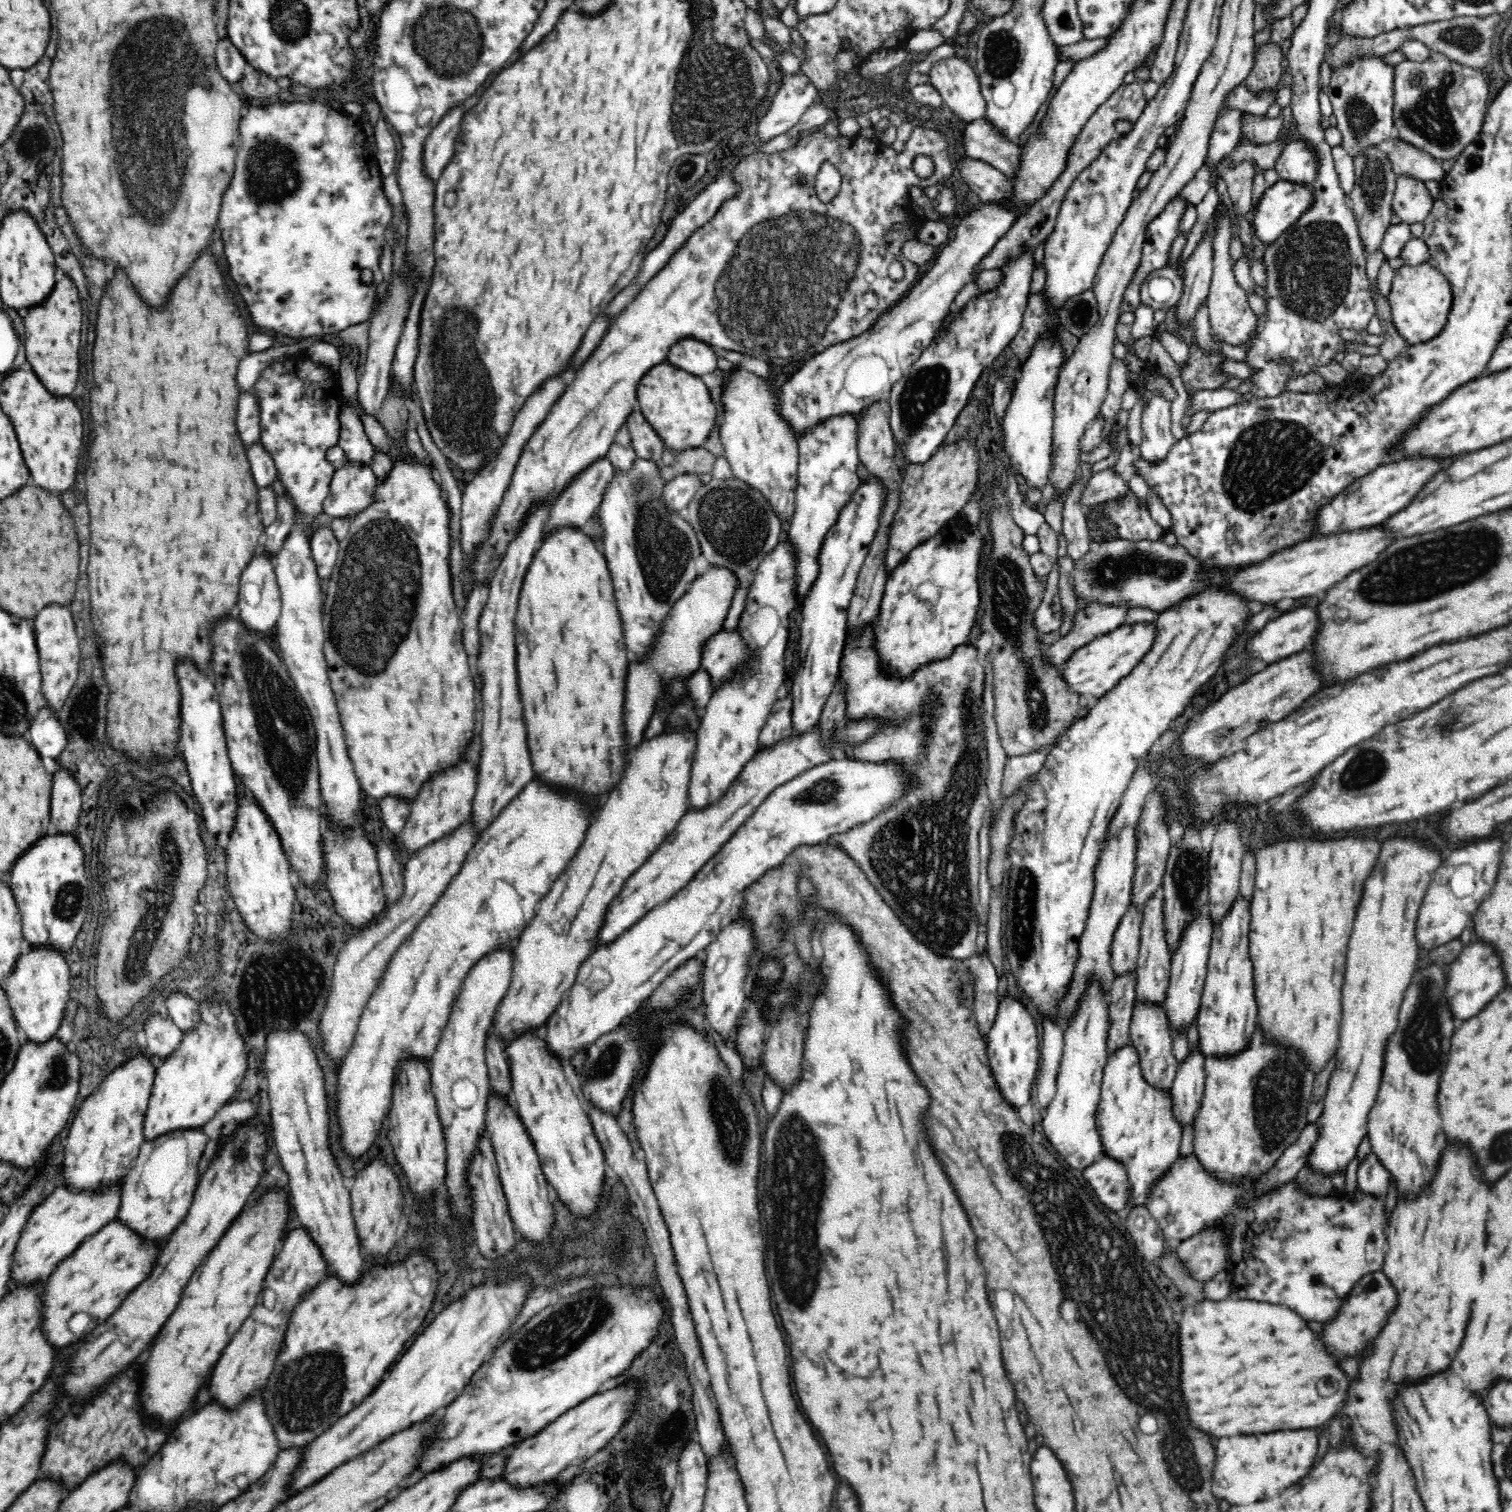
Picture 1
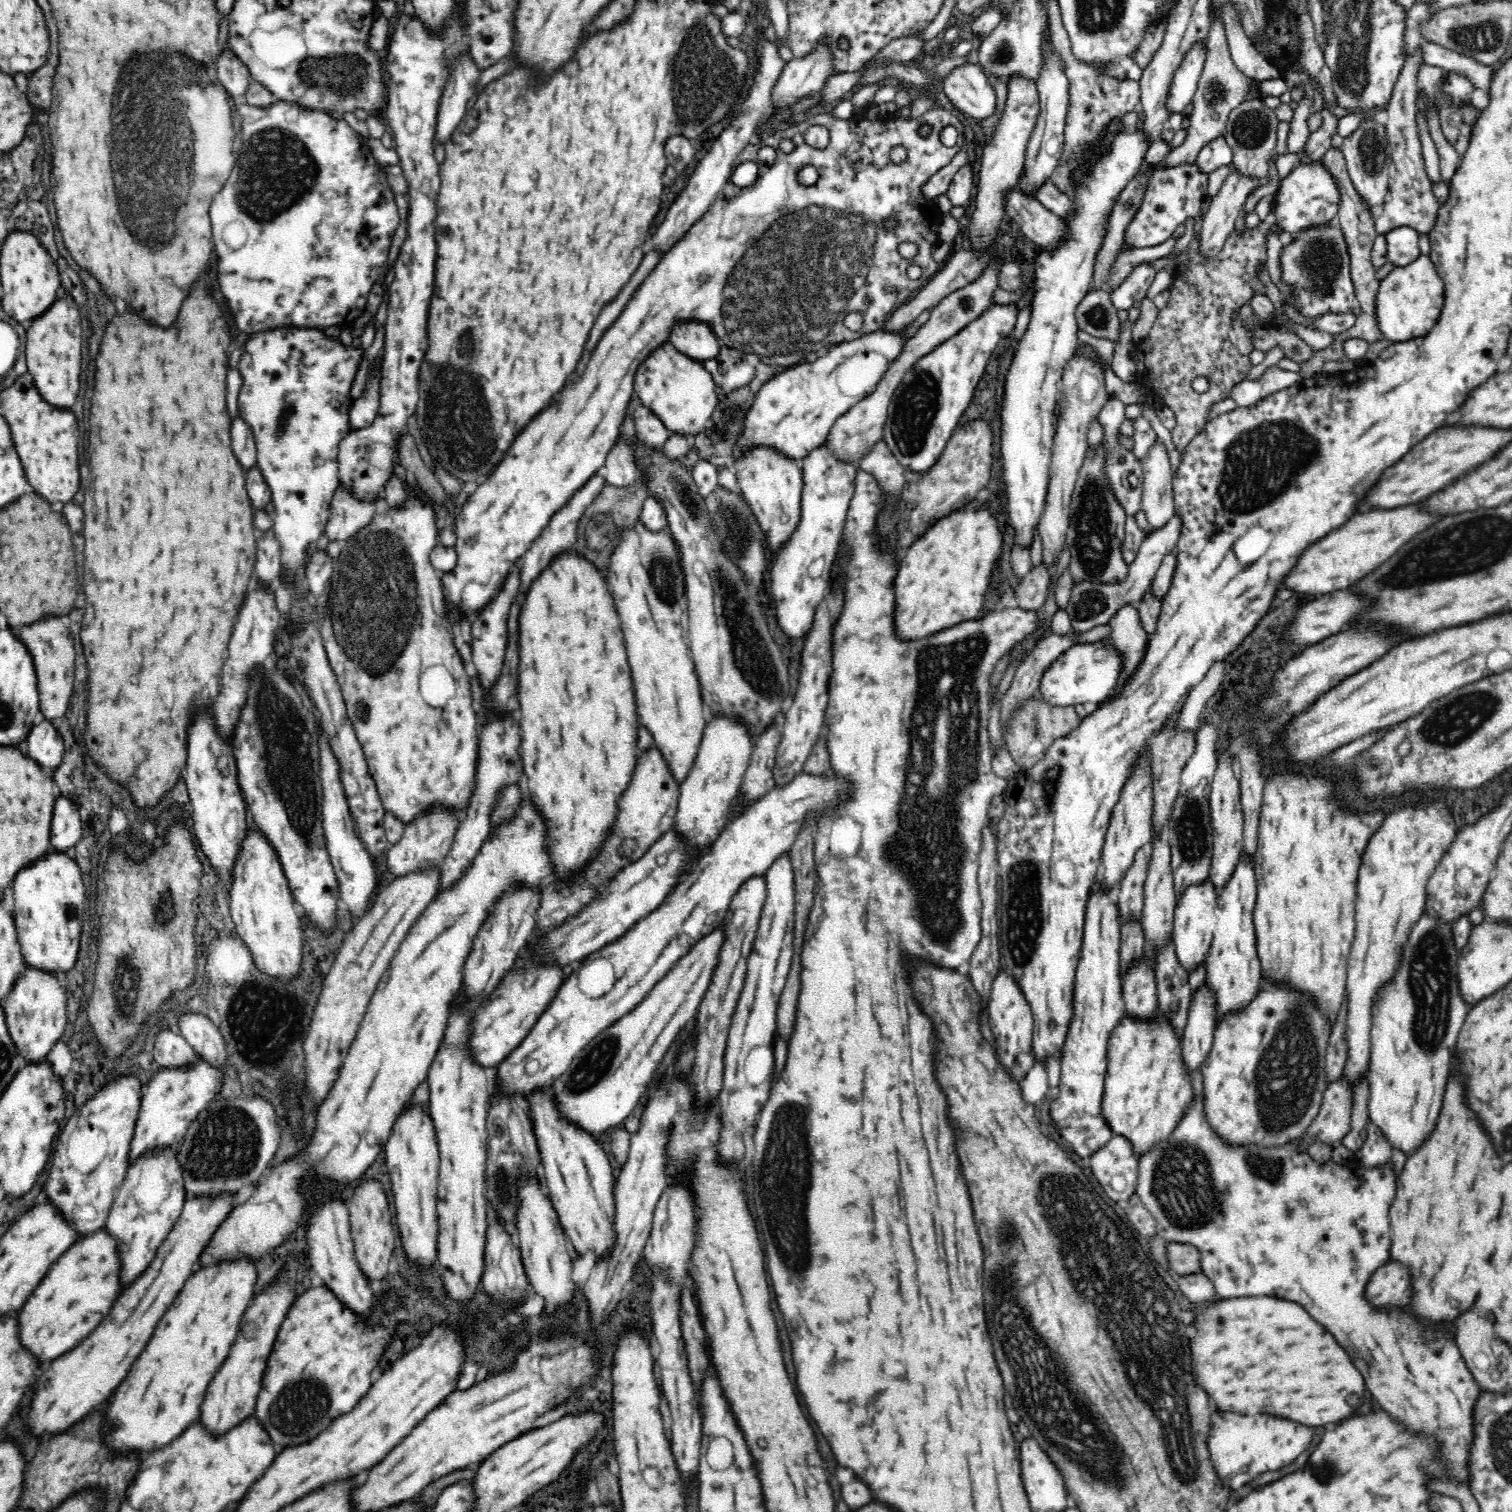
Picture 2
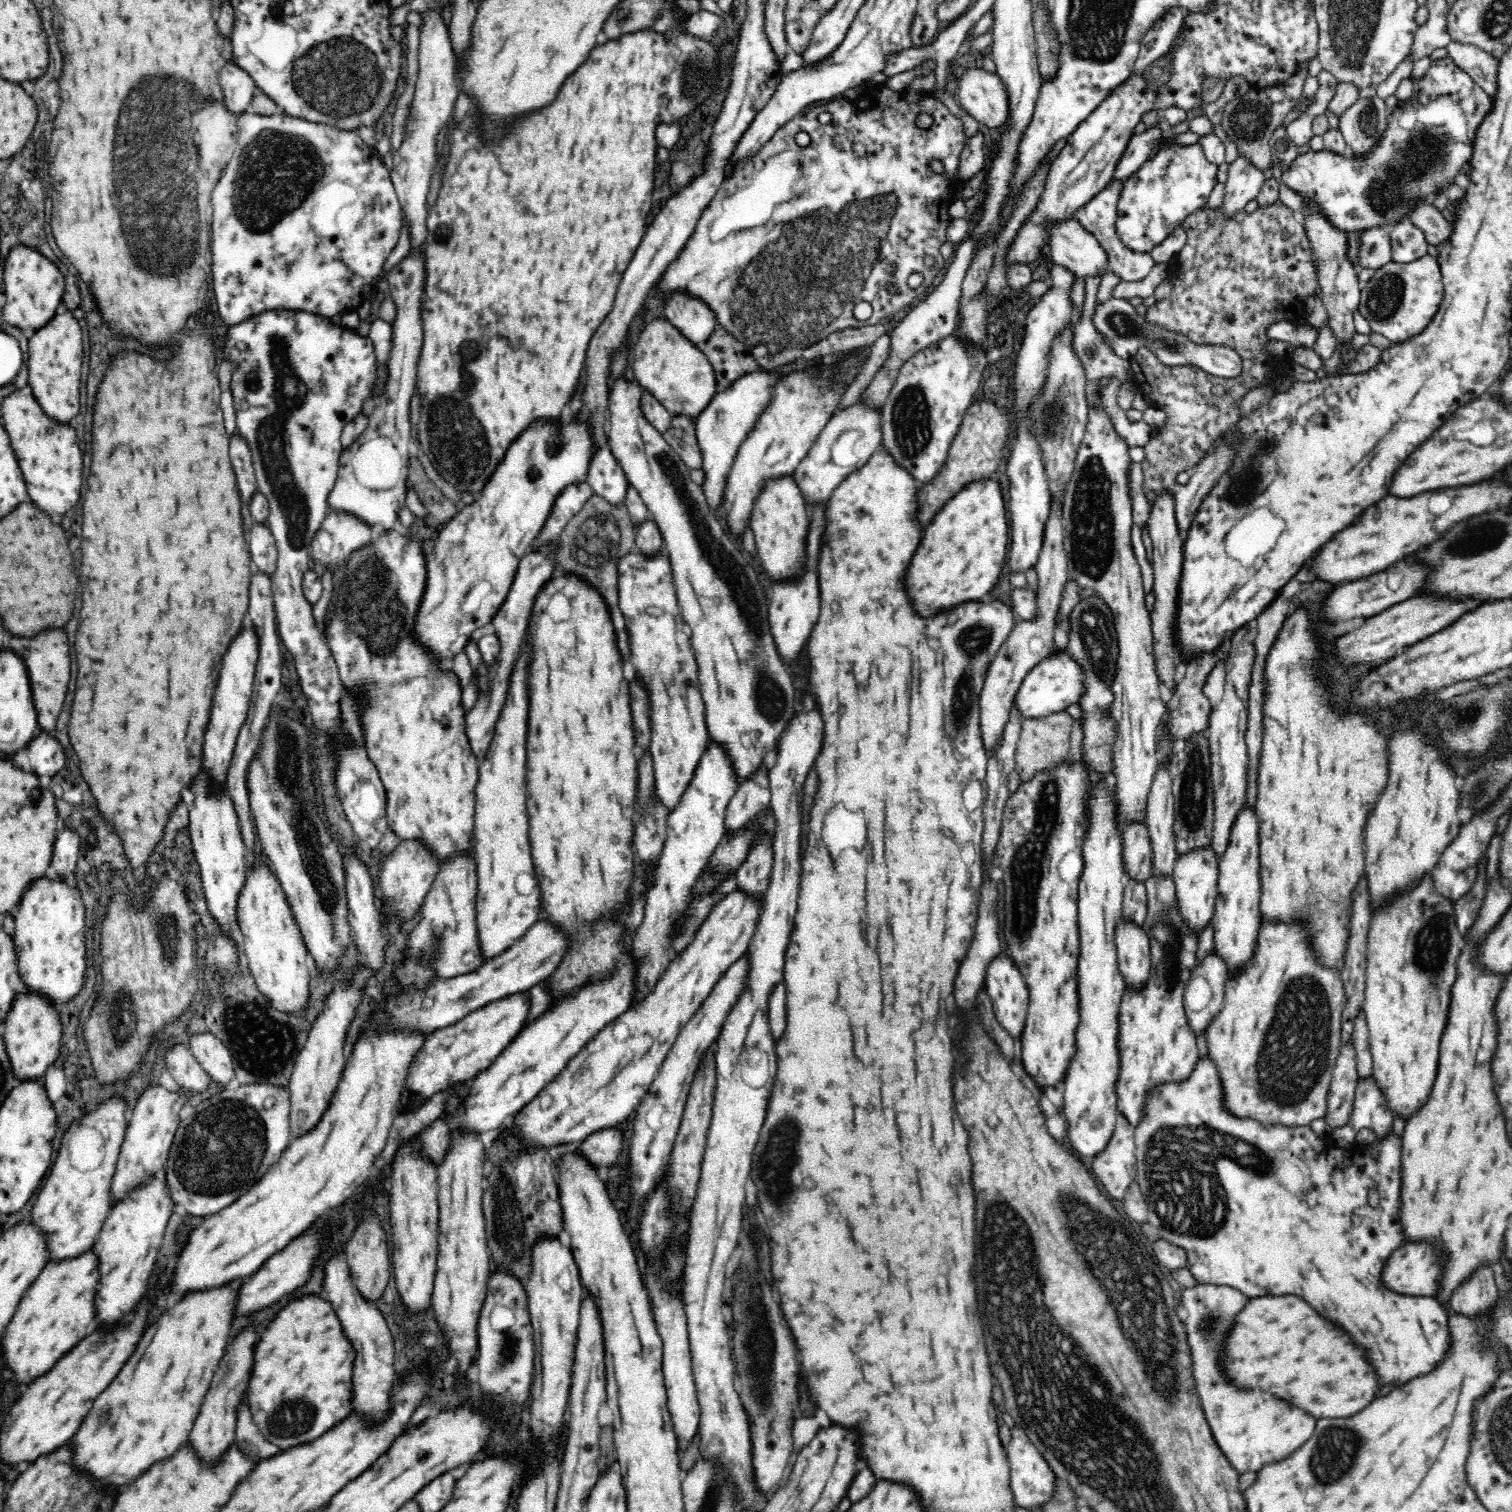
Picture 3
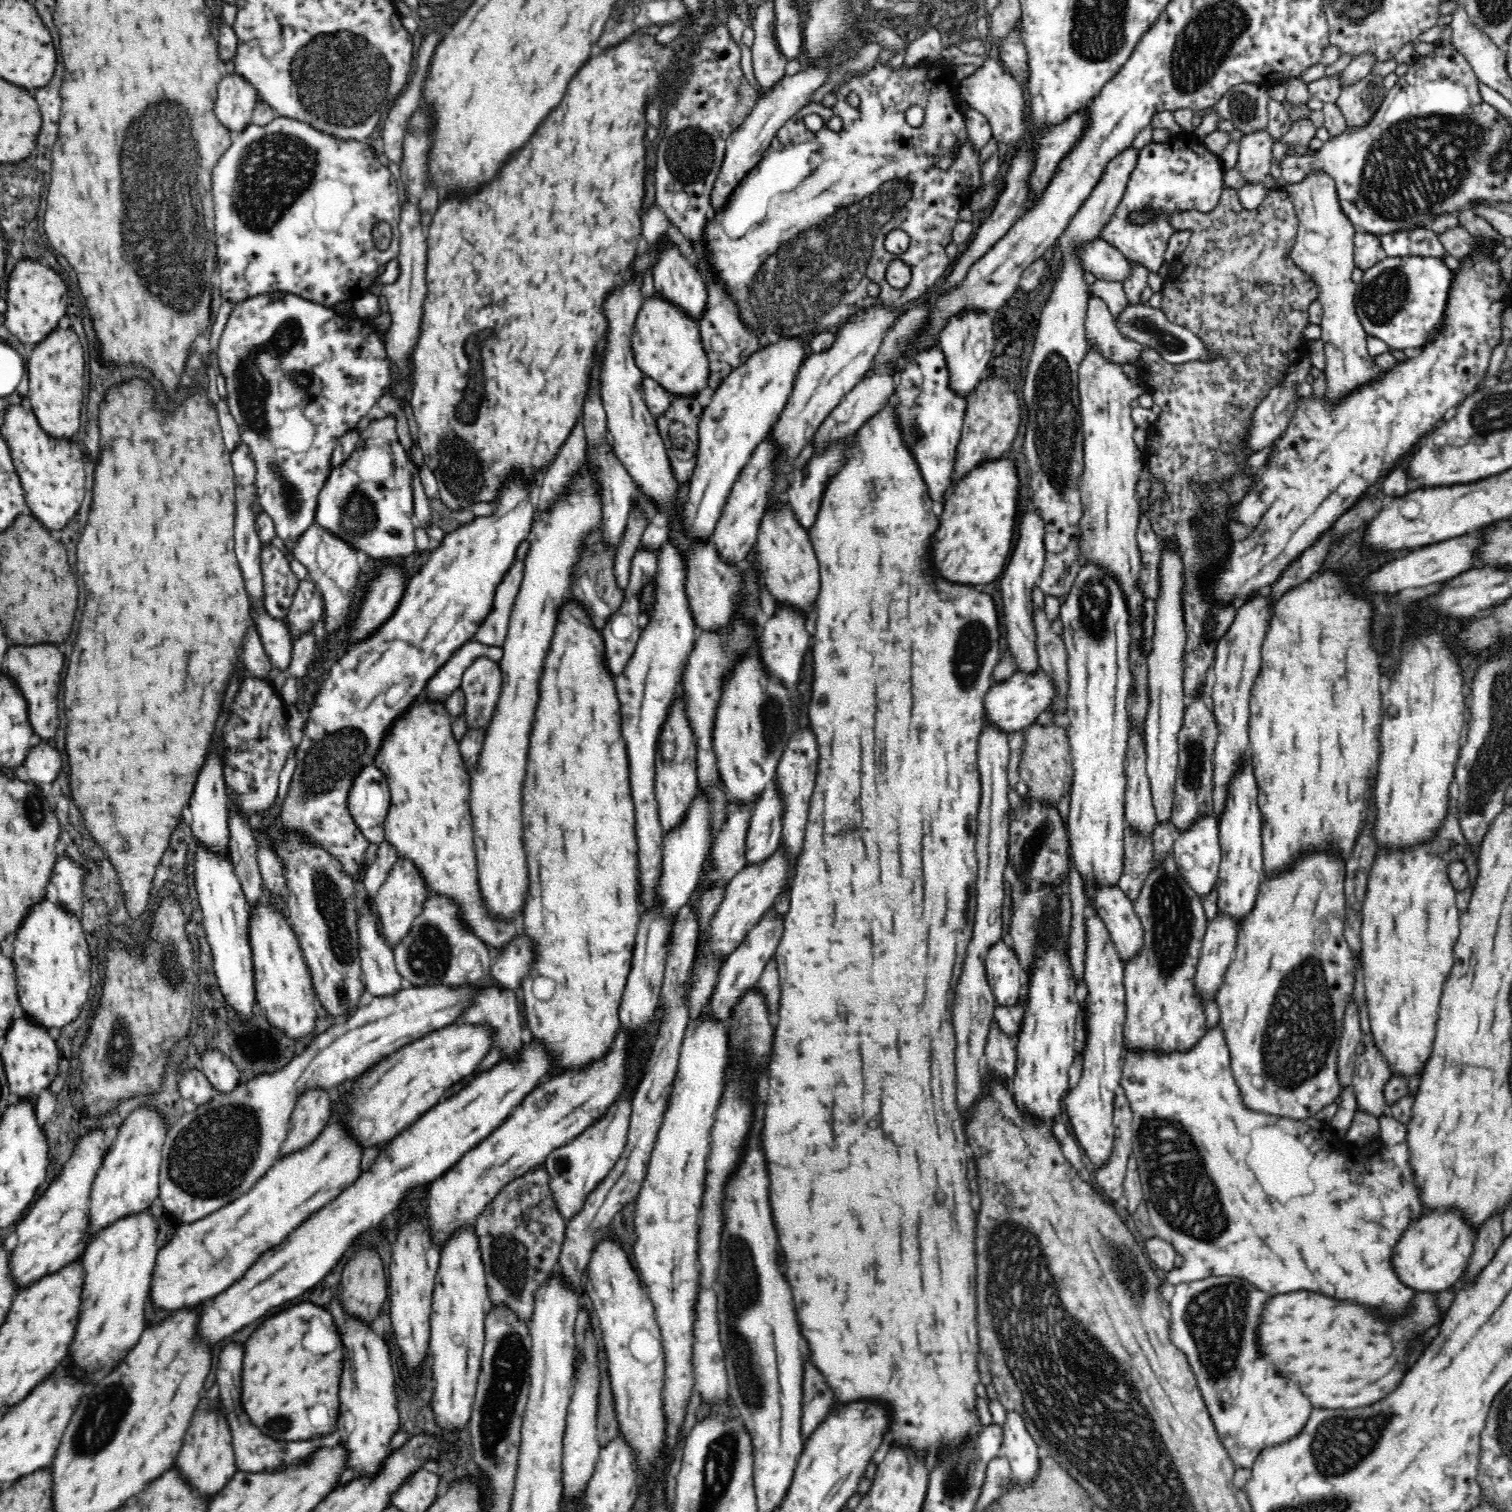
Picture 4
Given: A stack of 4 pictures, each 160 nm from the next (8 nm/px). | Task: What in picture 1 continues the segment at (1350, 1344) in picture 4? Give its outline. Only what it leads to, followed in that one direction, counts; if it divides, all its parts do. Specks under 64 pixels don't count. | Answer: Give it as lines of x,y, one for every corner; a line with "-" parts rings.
1233,1296
1220,1301
1204,1299
1187,1304
1178,1326
1182,1352
1180,1382
1188,1420
1196,1430
1210,1434
1214,1440
1240,1434
1316,1428
1342,1410
1348,1398
1348,1378
1328,1352
1318,1348
1318,1336
1292,1310

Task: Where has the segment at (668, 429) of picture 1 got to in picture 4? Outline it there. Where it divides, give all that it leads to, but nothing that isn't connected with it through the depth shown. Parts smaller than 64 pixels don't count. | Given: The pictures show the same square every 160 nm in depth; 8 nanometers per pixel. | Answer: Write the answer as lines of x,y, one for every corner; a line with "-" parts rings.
655,295
655,297
643,301
634,323
631,341
632,355
634,355
634,361
640,371
644,373
644,376
654,379
666,393
670,393
671,398
697,398
709,386
710,363
700,338
699,325
690,317
686,317
686,314
672,303
664,301
662,297

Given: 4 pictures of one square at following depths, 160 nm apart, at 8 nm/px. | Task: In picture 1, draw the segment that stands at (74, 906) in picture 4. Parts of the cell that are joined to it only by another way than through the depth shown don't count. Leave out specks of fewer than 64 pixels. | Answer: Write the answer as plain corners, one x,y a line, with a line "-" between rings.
58,768
52,780
52,824
58,832
74,832
82,810
80,786
72,773

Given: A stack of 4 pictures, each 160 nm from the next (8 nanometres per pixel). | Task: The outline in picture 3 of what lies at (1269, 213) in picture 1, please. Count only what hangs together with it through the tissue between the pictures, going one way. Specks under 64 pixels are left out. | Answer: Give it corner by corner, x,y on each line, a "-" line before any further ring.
1443,58
1433,60
1430,63
1424,78
1421,81
1416,81
1414,84
1414,97
1410,103
1399,102
1399,107
1394,110
1389,120
1389,126
1382,137
1382,140
1366,155
1366,160
1355,160
1354,157
1345,158
1345,156
1332,153
1326,149
1319,151
1308,151
1307,153
1301,154
1290,164
1290,168
1282,174
1282,181
1290,190
1294,190
1305,202
1305,208
1317,208
1316,211
1320,215
1326,217
1327,222
1330,222
1340,232
1352,232
1352,231
1366,231
1373,227
1384,227
1390,228
1403,220
1408,220
1406,214
1415,208
1415,205
1422,199
1427,198
1430,201
1430,197
1437,194
1437,191
1442,191
1460,170
1467,170
1468,162
1472,159
1472,150
1474,138
1476,138
1476,130
1480,126
1480,122
1484,120
1486,114
1492,110
1492,96
1486,93
1482,87
1478,86
1470,75
1466,74
1466,71
1462,71
1454,61
1450,58

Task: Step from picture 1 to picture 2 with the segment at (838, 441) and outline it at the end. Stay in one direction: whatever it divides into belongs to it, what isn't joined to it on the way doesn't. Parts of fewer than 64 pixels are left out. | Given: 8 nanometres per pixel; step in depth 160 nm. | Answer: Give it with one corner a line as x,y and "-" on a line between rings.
826,440
820,447
814,447
814,450
810,450
802,458
801,471
804,484
800,500
800,518
798,518
798,524
796,524
794,532
790,534
790,538
775,552
774,564
771,568
770,592
773,607
776,609
775,618
784,634
790,638
804,638
806,636
806,632
812,626
814,612
830,587
831,568
836,559
838,544
843,538
847,510
855,495
854,481
858,467
838,458
833,454
833,450
828,447
828,444
830,443

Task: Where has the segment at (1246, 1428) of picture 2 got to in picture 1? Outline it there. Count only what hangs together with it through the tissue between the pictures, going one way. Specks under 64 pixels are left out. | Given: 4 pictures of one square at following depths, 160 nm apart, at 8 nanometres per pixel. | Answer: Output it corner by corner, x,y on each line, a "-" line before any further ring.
1286,1430
1258,1436
1238,1436
1214,1442
1216,1468
1212,1479
1213,1494
1231,1505
1250,1504
1275,1497
1300,1482
1316,1464
1316,1430

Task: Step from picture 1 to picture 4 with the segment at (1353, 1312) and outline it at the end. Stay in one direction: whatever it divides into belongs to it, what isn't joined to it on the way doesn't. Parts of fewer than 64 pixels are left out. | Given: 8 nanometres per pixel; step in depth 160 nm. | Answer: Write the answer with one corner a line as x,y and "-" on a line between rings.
1430,1211
1414,1221
1393,1249
1392,1265
1398,1279
1416,1292
1438,1293
1450,1289
1461,1278
1472,1255
1475,1238
1472,1229
1454,1211

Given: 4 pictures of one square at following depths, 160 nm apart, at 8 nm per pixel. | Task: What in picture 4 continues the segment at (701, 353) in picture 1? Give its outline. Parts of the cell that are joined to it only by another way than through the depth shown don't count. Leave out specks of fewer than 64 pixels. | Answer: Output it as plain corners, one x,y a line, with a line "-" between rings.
677,245
668,247
661,252
661,259
655,264
652,275
656,288
655,295
672,303
673,306
686,314
686,317
690,317
692,321
699,324
703,312
708,308
708,285
704,275
696,267
694,259
680,255

